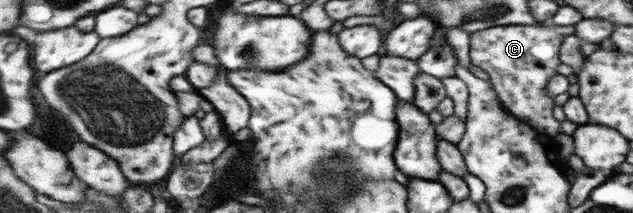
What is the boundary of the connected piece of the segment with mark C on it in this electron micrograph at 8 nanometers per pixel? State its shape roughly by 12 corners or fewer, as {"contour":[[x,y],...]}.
{"contour":[[570,26],[470,34],[471,62],[505,109],[554,137],[545,92]]}

